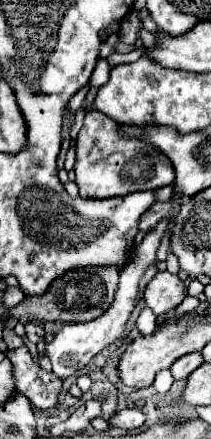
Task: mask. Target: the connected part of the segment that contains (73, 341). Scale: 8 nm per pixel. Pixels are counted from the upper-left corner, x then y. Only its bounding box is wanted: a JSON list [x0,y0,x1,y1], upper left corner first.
[46,219,170,379]

